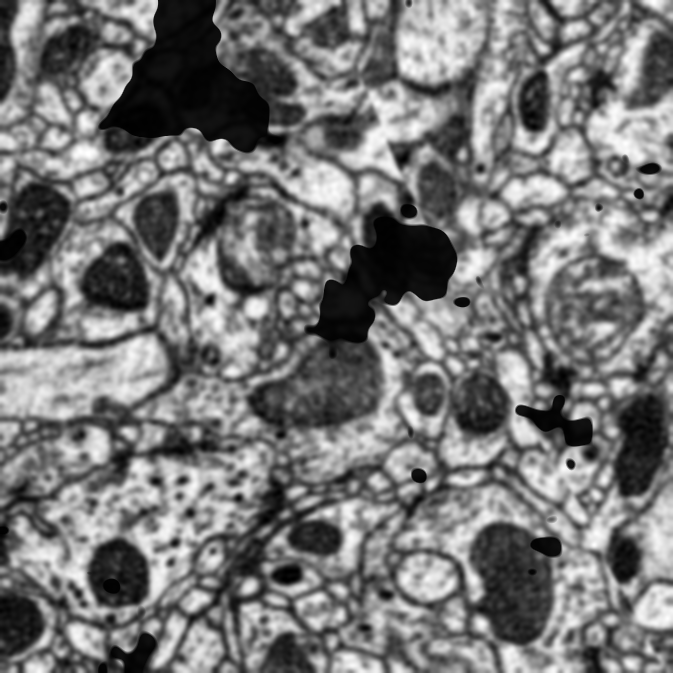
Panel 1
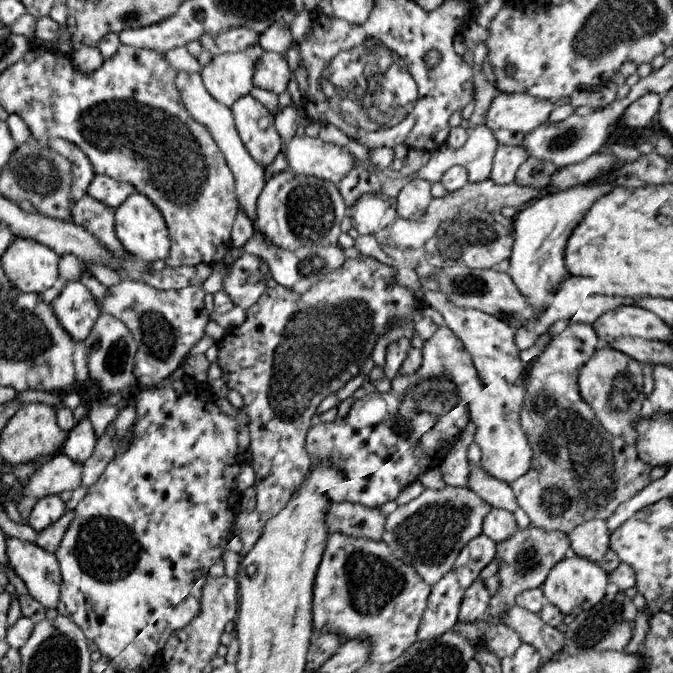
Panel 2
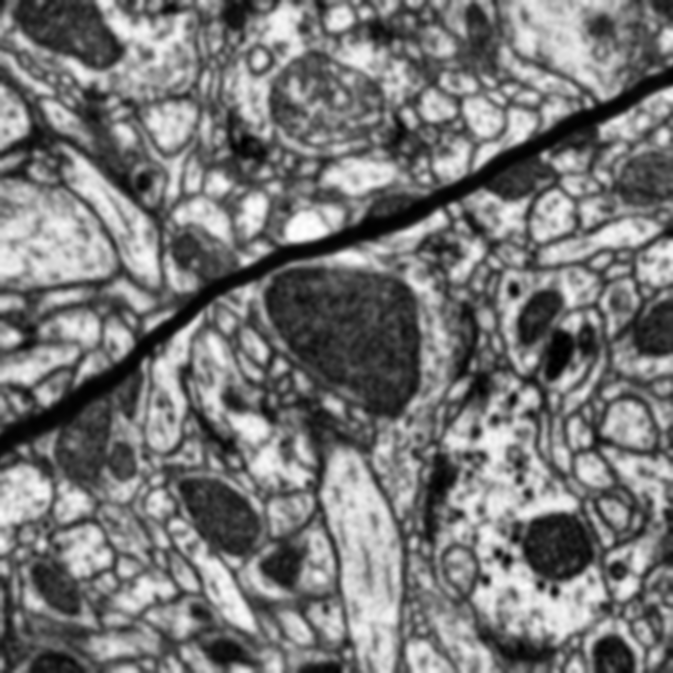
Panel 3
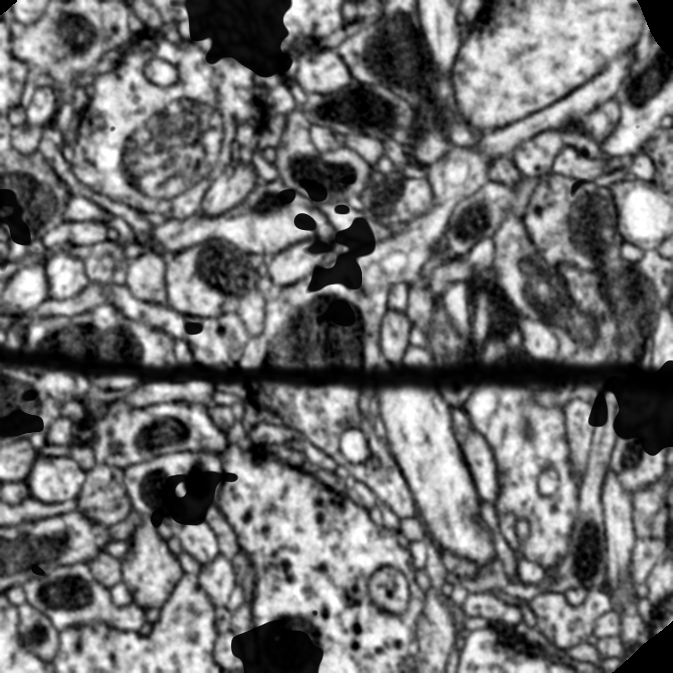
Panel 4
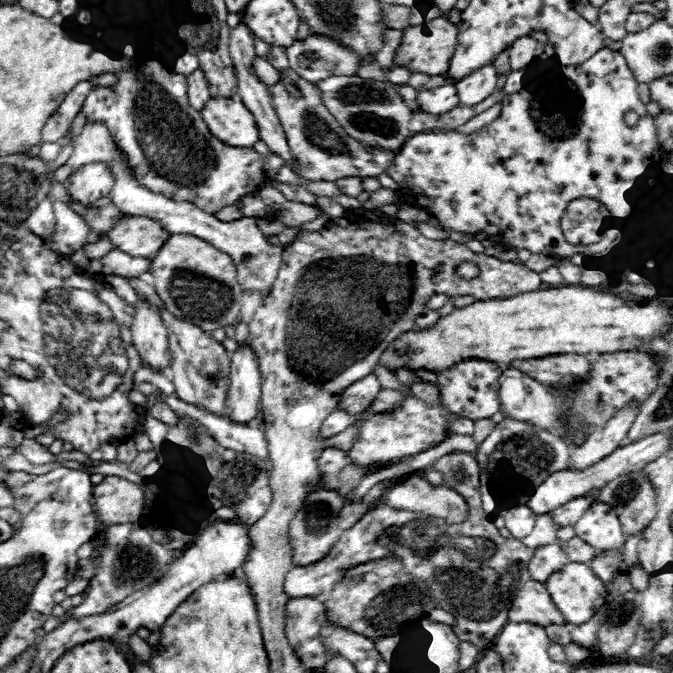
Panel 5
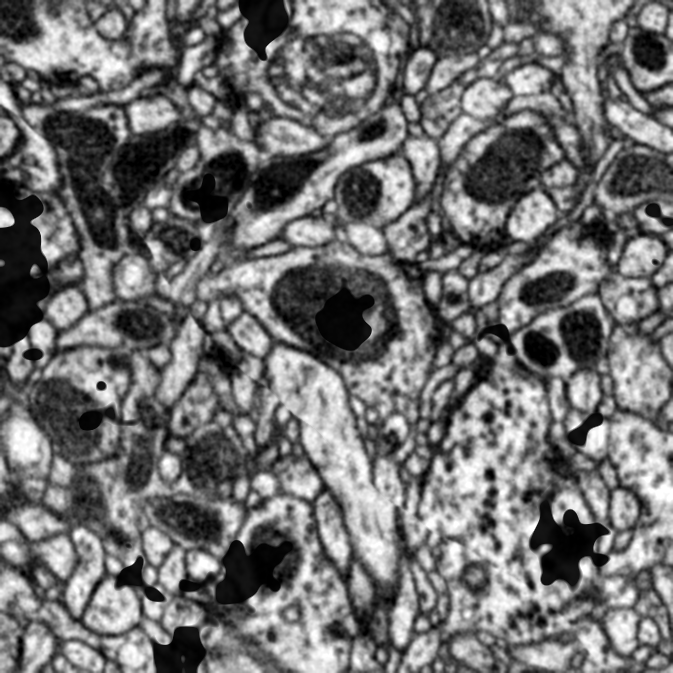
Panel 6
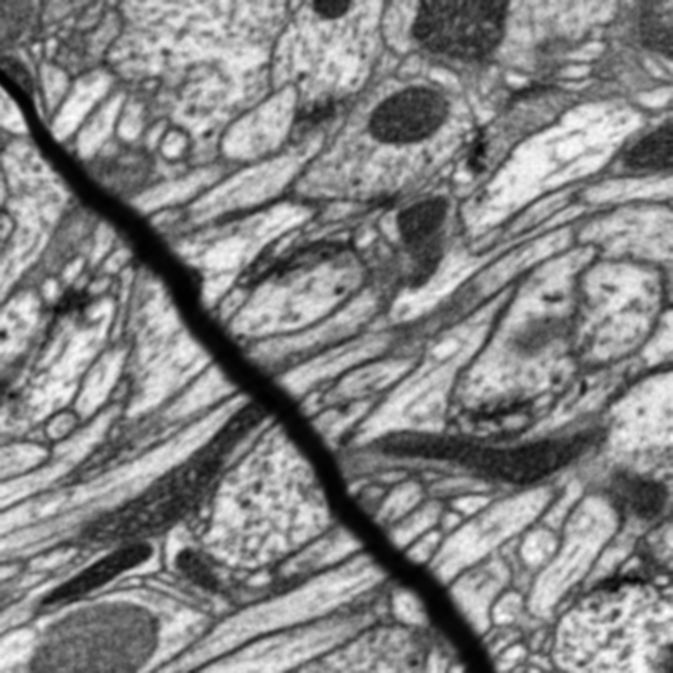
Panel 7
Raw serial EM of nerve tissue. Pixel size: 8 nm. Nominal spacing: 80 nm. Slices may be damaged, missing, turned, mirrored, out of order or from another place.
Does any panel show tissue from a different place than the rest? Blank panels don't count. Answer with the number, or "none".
7

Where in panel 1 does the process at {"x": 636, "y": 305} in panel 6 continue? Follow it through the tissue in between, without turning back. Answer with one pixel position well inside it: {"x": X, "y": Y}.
{"x": 319, "y": 610}

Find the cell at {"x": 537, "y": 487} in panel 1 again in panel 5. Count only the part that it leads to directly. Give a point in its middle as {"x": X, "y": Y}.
{"x": 142, "y": 238}

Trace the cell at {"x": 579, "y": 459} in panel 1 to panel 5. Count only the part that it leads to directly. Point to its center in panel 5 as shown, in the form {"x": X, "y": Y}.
{"x": 90, "y": 183}

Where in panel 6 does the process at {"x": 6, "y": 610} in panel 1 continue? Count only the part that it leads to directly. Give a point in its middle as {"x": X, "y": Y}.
{"x": 620, "y": 626}

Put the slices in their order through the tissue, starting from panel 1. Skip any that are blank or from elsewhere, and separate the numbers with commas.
1, 2, 3, 5, 4, 6

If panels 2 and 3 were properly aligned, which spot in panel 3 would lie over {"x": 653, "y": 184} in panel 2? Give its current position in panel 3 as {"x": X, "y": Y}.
{"x": 42, "y": 188}

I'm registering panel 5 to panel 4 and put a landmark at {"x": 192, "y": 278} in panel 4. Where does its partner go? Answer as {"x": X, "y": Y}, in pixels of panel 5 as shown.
{"x": 182, "y": 267}

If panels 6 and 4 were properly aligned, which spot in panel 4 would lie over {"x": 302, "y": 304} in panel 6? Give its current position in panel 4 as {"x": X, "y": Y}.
{"x": 338, "y": 333}

